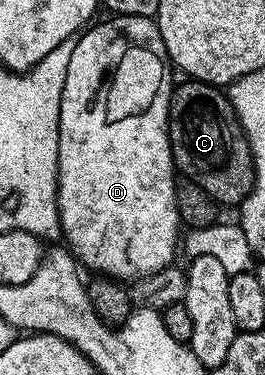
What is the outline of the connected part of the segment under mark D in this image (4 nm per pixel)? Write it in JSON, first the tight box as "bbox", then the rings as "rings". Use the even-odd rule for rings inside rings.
{"bbox":[58,18,180,281],"rings":[[[106,18],[110,19],[79,34],[78,44],[68,51],[68,77],[64,77],[58,130],[58,222],[62,224],[65,246],[87,272],[137,281],[171,266],[174,254],[180,251],[179,180],[170,148],[172,64],[153,18]]]}

